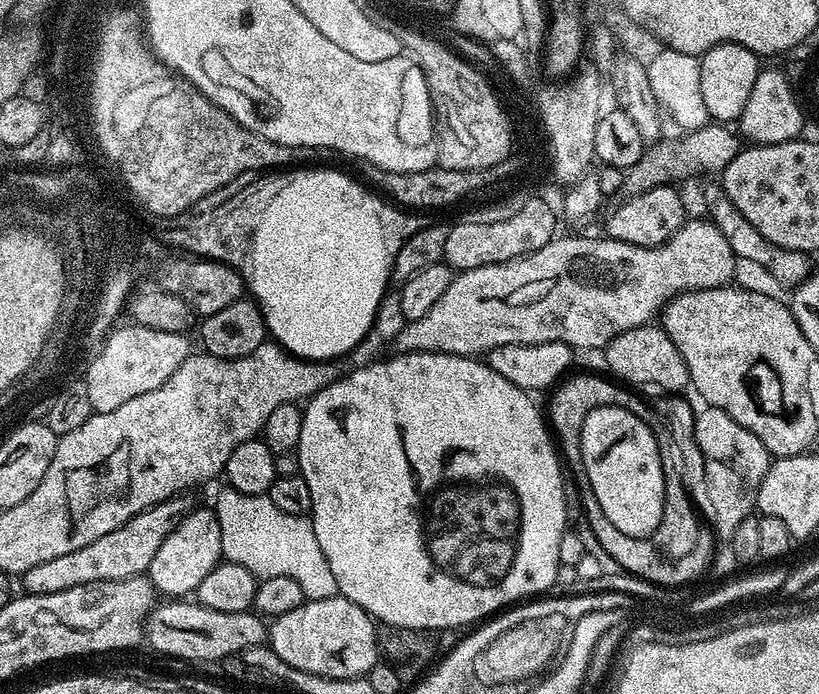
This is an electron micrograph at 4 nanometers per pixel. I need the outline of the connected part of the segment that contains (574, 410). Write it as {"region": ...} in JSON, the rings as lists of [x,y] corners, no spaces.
{"region":[[[572,376],[561,379],[555,385],[551,393],[552,401],[546,408],[546,420],[554,433],[555,443],[562,453],[563,459],[572,467],[571,475],[576,481],[580,491],[580,507],[583,519],[590,522],[590,530],[594,530],[594,538],[598,538],[598,543],[610,554],[610,558],[616,557],[616,552],[620,552],[620,535],[622,530],[602,514],[602,506],[598,506],[598,498],[594,498],[594,486],[590,486],[590,478],[586,478],[586,466],[582,462],[582,422],[586,422],[586,414],[590,410],[598,410],[602,406],[618,406],[630,410],[636,416],[645,418],[653,415],[652,405],[643,395],[637,394],[631,387],[621,386],[615,379],[604,376]]]}

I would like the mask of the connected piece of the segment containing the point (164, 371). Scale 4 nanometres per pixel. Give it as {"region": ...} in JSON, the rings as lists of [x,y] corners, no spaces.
{"region":[[[134,323],[127,327],[117,327],[108,334],[101,352],[88,364],[88,371],[84,374],[93,413],[118,410],[118,406],[130,402],[130,398],[138,398],[138,394],[158,390],[158,386],[162,386],[162,382],[166,382],[166,378],[170,378],[190,354],[189,337],[183,332],[166,334],[166,330],[150,330]]]}

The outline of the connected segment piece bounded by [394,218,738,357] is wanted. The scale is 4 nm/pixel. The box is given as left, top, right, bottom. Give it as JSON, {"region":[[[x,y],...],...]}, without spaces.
{"region":[[[701,218],[701,220],[689,219],[665,244],[659,244],[656,248],[630,246],[626,242],[618,242],[607,238],[599,240],[596,236],[563,236],[563,234],[560,234],[553,238],[549,244],[542,246],[542,250],[534,250],[528,256],[520,256],[516,260],[502,262],[501,264],[478,266],[474,270],[466,270],[453,275],[450,286],[446,286],[446,294],[442,294],[442,298],[438,298],[438,302],[434,302],[434,306],[430,306],[430,310],[426,310],[426,314],[422,314],[422,318],[409,320],[405,324],[402,334],[398,334],[394,341],[394,347],[396,347],[395,351],[397,353],[445,352],[451,356],[475,357],[477,354],[487,354],[498,346],[541,344],[542,342],[558,342],[560,340],[563,344],[571,346],[573,350],[580,350],[580,348],[603,350],[618,334],[622,334],[626,330],[634,330],[634,326],[649,323],[663,309],[664,305],[678,294],[697,292],[703,288],[725,287],[731,281],[728,279],[735,274],[736,267],[738,267],[738,261],[736,255],[730,250],[730,242],[726,242],[726,238],[722,238],[722,230],[718,230],[718,226],[714,226],[711,220],[707,218]]]}

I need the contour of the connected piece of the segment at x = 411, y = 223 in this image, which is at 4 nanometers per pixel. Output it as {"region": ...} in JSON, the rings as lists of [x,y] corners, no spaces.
{"region":[[[300,168],[297,172],[288,171],[292,170],[277,170],[273,176],[260,176],[245,183],[239,190],[233,191],[236,193],[232,197],[229,195],[227,198],[221,199],[215,206],[196,214],[200,216],[193,215],[191,219],[184,222],[189,222],[189,224],[184,224],[181,228],[166,229],[162,240],[167,247],[169,244],[172,248],[185,248],[188,251],[185,253],[191,254],[193,257],[218,260],[222,264],[228,264],[235,268],[243,278],[251,299],[255,300],[257,306],[260,307],[260,312],[264,315],[268,336],[280,347],[285,348],[287,352],[291,352],[293,356],[298,356],[302,360],[336,360],[341,358],[340,356],[346,355],[351,348],[358,347],[363,342],[364,336],[366,340],[366,337],[371,333],[378,306],[382,302],[385,292],[390,288],[394,258],[398,258],[398,250],[402,250],[406,238],[410,238],[410,234],[418,234],[418,230],[424,228],[426,220],[425,217],[420,217],[423,215],[413,214],[411,211],[389,202],[383,195],[373,191],[371,187],[365,186],[363,183],[360,185],[358,181],[351,180],[344,172],[335,172],[332,168]]]}

